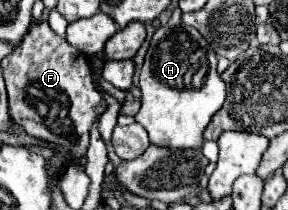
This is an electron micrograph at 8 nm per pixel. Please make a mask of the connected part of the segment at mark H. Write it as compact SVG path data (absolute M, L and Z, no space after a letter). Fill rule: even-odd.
M165 24L155 30L145 62L141 68L141 110L135 114L137 124L141 124L151 144L163 148L201 148L203 130L211 122L213 114L223 106L227 96L227 86L217 72L217 58L211 52L205 38L195 28L177 30L173 24ZM207 64L203 76L203 86L193 88L191 78Z

